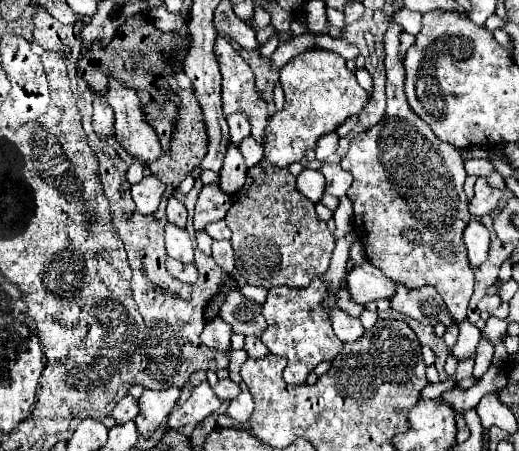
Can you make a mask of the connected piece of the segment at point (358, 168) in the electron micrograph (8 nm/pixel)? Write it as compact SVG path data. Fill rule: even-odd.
M391 22L384 34L384 68L388 78L388 108L384 112L384 118L370 130L354 136L354 140L350 142L350 150L342 158L340 166L354 176L354 182L348 190L348 198L354 204L354 232L364 244L368 260L386 276L394 278L396 282L402 282L408 288L420 288L424 284L434 286L438 294L444 298L454 322L460 322L466 318L466 308L474 290L474 272L470 268L466 246L462 240L462 232L470 222L468 200L462 190L466 170L460 150L446 142L438 142L434 132L426 126L426 122L422 122L422 118L418 118L418 114L412 112L406 100L406 70L404 60L398 54L402 32L404 28L400 24Z

